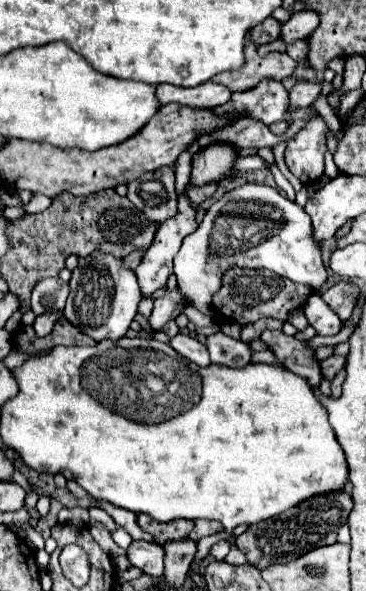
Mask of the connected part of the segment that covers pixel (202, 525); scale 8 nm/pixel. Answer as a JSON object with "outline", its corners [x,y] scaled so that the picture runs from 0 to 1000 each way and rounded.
{"outline":[[[538,880],[522,910],[538,917],[544,910],[555,910],[555,907],[577,907],[577,904],[593,904],[593,900],[609,900],[604,883],[593,883],[593,880]]]}

